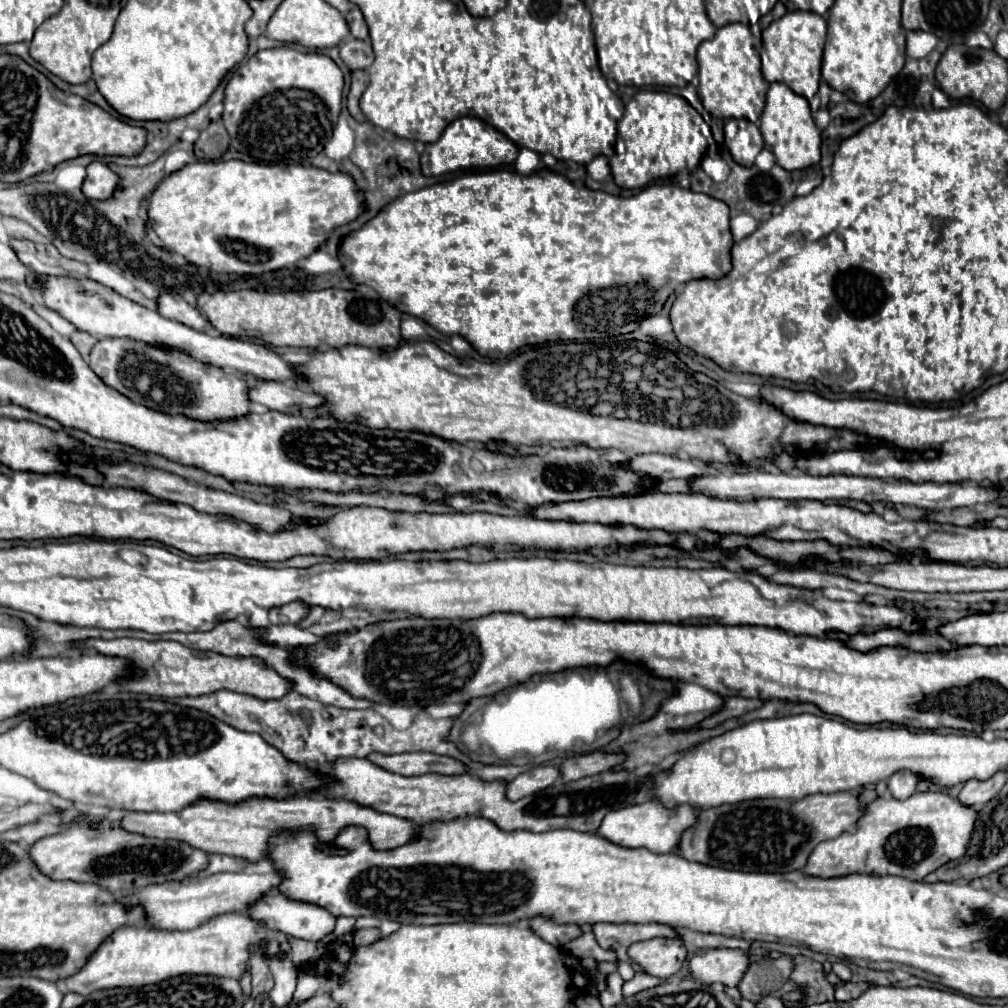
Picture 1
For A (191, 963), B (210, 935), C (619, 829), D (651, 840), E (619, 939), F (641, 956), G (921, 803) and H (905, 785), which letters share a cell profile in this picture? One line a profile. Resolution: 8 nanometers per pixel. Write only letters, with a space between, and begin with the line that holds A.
A B
C D
E
F
G
H

